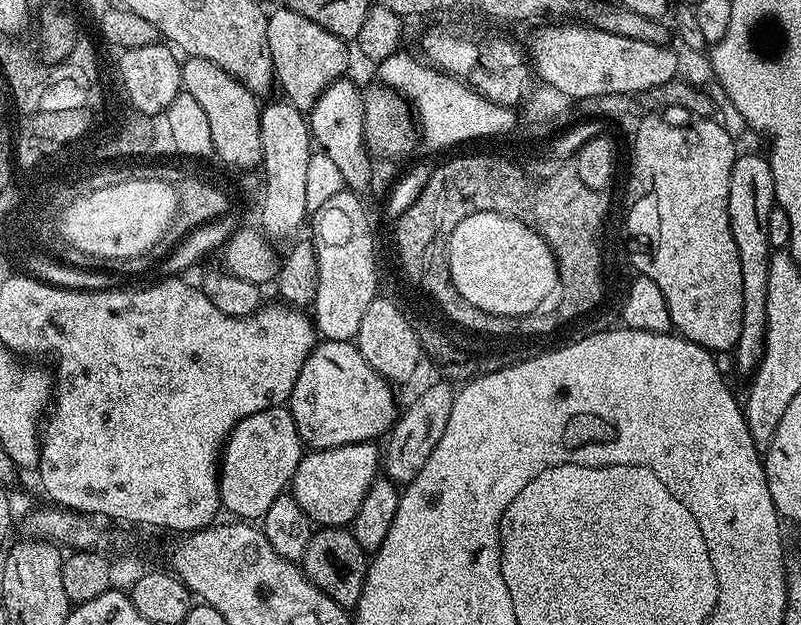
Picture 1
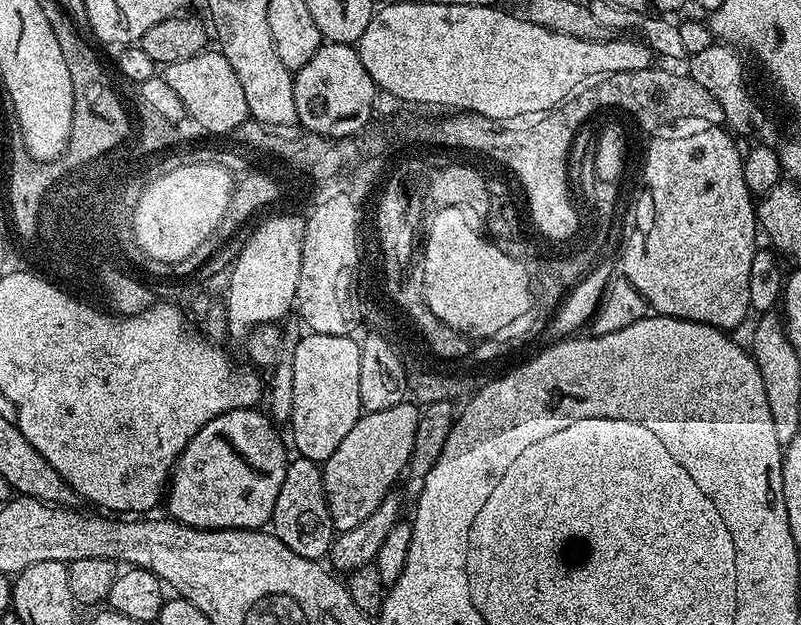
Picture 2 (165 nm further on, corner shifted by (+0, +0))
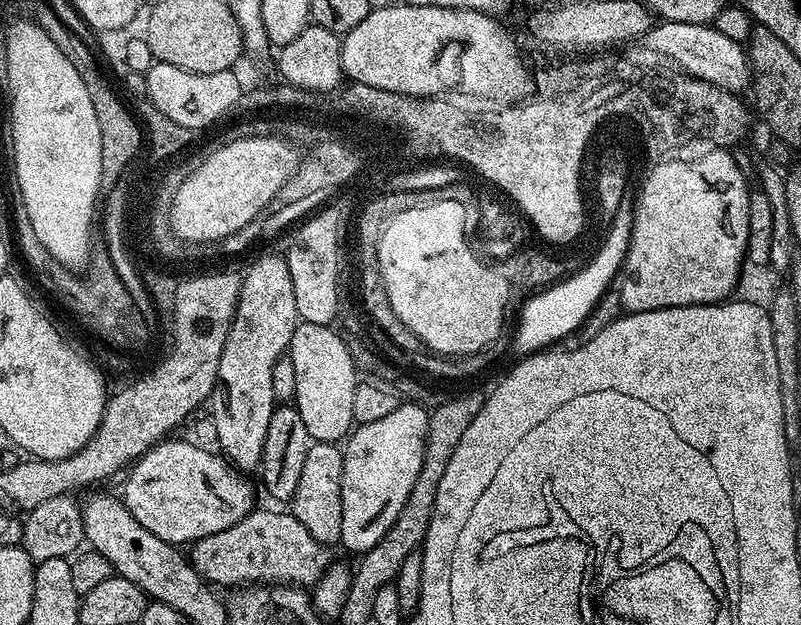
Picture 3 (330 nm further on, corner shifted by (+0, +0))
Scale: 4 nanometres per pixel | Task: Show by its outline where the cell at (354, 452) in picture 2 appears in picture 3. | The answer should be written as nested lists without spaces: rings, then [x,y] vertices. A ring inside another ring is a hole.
[[[408,402],[399,411],[391,411],[386,414],[386,418],[378,418],[378,422],[370,422],[369,424],[361,424],[347,437],[346,443],[343,445],[342,451],[344,454],[344,465],[342,466],[342,478],[340,485],[342,486],[342,534],[340,535],[340,544],[343,547],[348,547],[350,551],[356,554],[363,554],[380,542],[383,536],[391,526],[394,525],[395,519],[401,513],[402,508],[406,505],[406,498],[409,497],[411,490],[414,487],[414,482],[417,481],[418,472],[422,468],[422,460],[424,454],[424,443],[427,438],[427,422],[429,409],[419,404]]]

